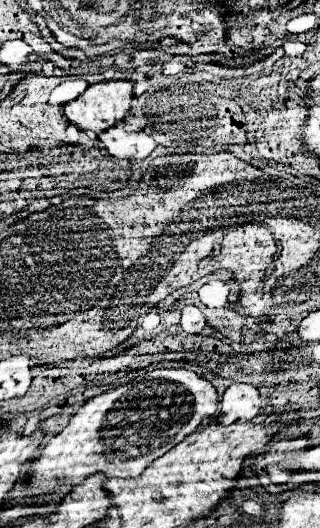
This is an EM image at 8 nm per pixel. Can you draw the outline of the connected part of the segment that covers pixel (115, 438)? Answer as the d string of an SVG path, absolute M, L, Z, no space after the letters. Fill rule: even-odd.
M154 369L150 379L136 385L120 385L104 391L102 395L86 401L80 411L70 419L70 423L54 435L48 445L42 449L40 457L30 463L28 481L34 487L32 495L44 495L54 491L56 485L80 485L86 477L94 473L104 473L106 477L138 477L154 459L170 451L180 443L190 431L194 431L204 417L216 413L218 395L210 381L194 373L192 369Z

